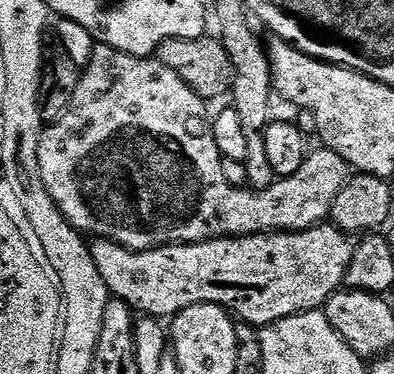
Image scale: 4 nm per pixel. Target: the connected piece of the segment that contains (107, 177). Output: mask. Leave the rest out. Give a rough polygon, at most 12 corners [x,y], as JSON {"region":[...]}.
{"region":[[95,45],[39,132],[76,231],[132,251],[304,231],[349,168],[225,181],[206,102]]}

